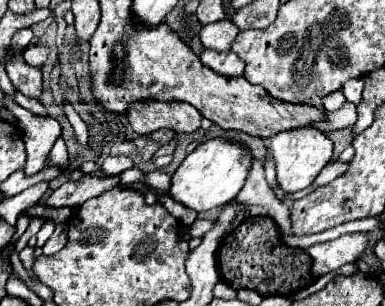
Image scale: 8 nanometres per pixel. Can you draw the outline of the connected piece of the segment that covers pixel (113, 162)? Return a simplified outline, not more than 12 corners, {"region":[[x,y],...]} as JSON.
{"region":[[106,157],[104,173],[118,175],[134,163],[130,157]]}

